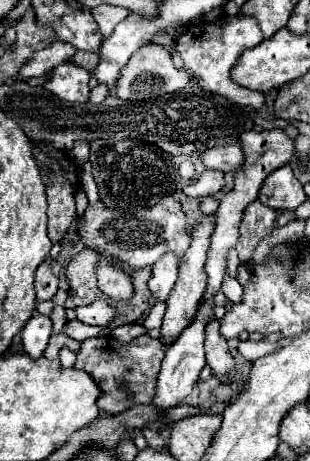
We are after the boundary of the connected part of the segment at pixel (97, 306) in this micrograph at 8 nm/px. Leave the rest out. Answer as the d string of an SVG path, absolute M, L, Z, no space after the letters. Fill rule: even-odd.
M96 300L88 306L76 308L76 316L80 322L90 324L90 326L108 326L116 318L116 310L112 306L108 306L106 302Z

